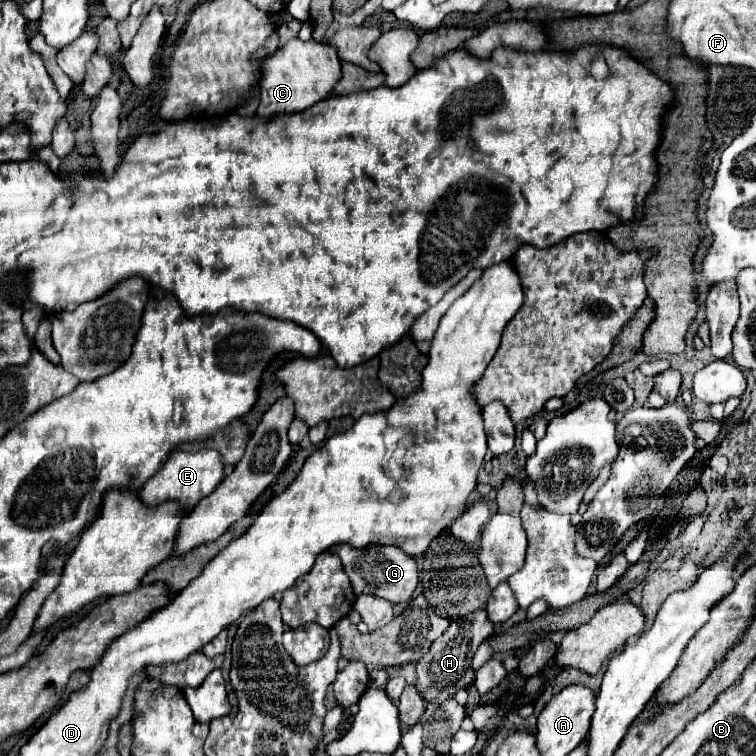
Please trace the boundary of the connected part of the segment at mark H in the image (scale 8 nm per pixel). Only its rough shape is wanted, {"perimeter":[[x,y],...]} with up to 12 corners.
{"perimeter":[[485,610],[451,620],[417,662],[415,688],[443,704],[475,680],[493,634]]}

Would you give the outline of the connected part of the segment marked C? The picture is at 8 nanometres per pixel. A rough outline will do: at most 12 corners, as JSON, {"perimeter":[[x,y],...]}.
{"perimeter":[[289,40],[263,60],[257,116],[295,114],[341,78],[337,50]]}

